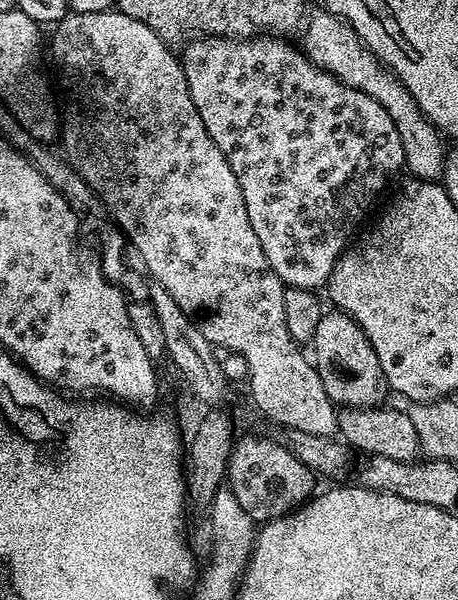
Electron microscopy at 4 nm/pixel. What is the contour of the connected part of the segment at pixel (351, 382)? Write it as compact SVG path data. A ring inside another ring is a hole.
M324 312L309 345L315 348L314 367L334 404L346 408L370 408L380 402L378 399L383 378L377 351L373 351L373 343L369 343L365 331L361 331L361 327L348 313Z

